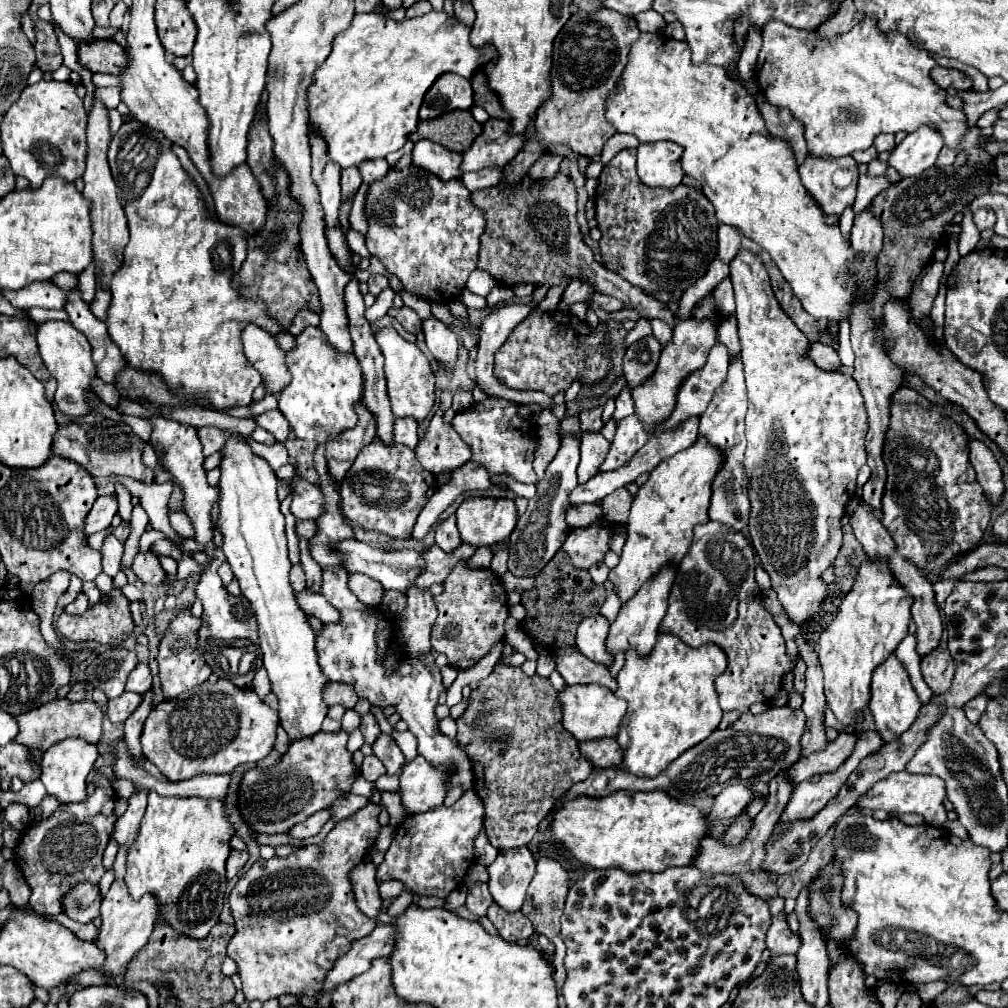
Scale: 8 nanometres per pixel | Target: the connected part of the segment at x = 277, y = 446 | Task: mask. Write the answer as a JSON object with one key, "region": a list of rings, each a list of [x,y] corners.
{"region":[[[246,436],[246,442],[250,442],[252,450],[254,450],[256,454],[260,454],[266,462],[270,462],[270,466],[272,466],[274,470],[278,470],[280,466],[288,464],[288,452],[286,452],[284,444],[274,442],[274,444],[270,444],[270,446],[264,446],[264,444],[254,442],[250,436]]]}

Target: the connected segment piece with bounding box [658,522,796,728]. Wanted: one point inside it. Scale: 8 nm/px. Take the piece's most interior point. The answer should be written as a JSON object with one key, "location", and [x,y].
{"location":[714,600]}

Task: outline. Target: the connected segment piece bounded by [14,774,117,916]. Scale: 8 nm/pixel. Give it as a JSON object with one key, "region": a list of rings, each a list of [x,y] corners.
{"region":[[[96,774],[94,776],[96,790],[92,796],[78,804],[62,804],[50,818],[30,824],[14,848],[16,864],[20,866],[28,886],[32,888],[30,908],[38,914],[58,916],[64,912],[62,898],[76,886],[76,882],[100,882],[104,876],[102,854],[108,846],[116,814],[114,803],[117,798],[110,782]]]}

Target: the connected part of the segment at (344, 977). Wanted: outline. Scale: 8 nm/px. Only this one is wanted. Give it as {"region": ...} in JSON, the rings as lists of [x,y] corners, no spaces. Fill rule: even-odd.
{"region":[[[378,924],[372,934],[364,936],[360,940],[354,940],[350,944],[350,950],[340,954],[340,958],[336,958],[336,964],[332,966],[332,970],[328,970],[328,974],[324,978],[322,994],[328,994],[334,988],[338,988],[340,984],[350,982],[358,974],[366,972],[374,958],[388,956],[392,950],[392,944],[390,944],[392,936],[394,936],[392,926]]]}

